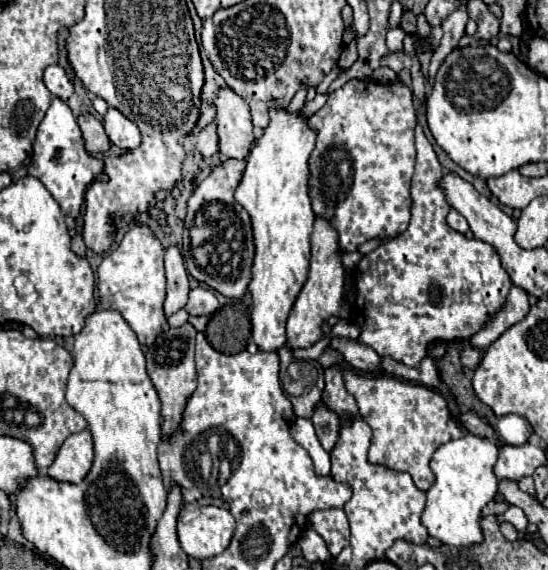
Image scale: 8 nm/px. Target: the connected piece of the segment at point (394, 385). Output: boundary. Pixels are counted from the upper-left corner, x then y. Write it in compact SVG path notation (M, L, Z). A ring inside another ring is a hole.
M345 368L343 380L347 392L357 400L359 418L363 418L373 430L369 462L387 466L391 470L407 472L411 474L419 490L429 490L429 486L433 484L433 472L429 470L429 460L433 452L443 442L465 434L451 418L443 396L423 384L405 382L389 374L371 376Z

